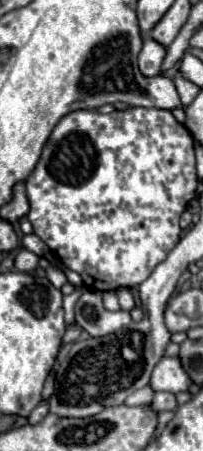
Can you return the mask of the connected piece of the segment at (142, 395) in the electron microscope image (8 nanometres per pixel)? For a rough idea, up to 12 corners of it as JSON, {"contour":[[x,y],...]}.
{"contour":[[151,386],[137,390],[125,400],[129,406],[149,404],[155,390]]}

